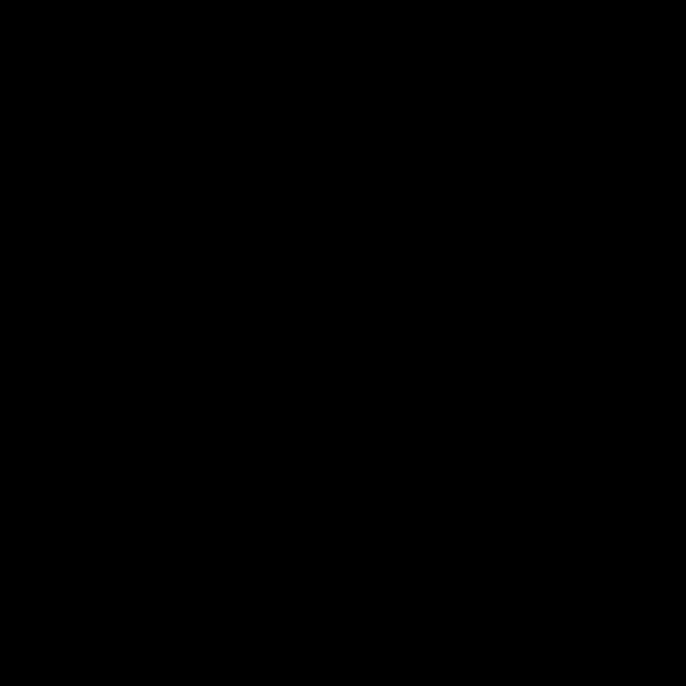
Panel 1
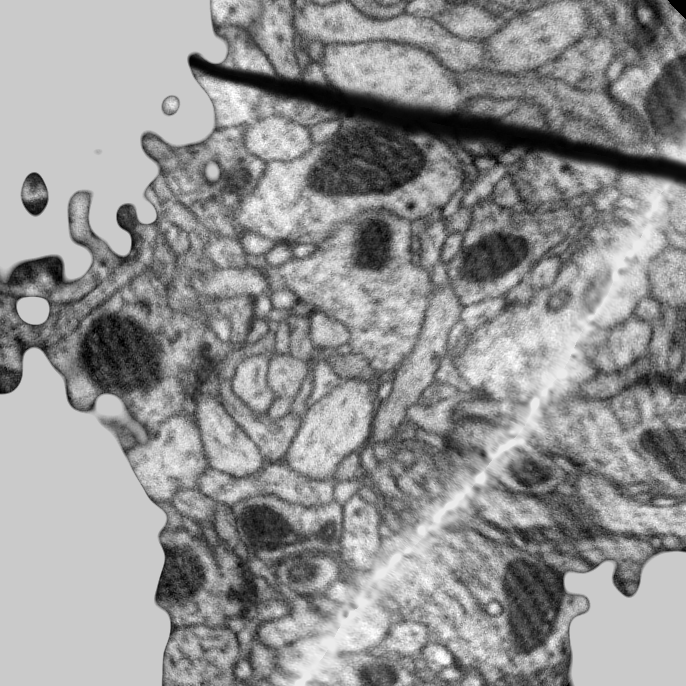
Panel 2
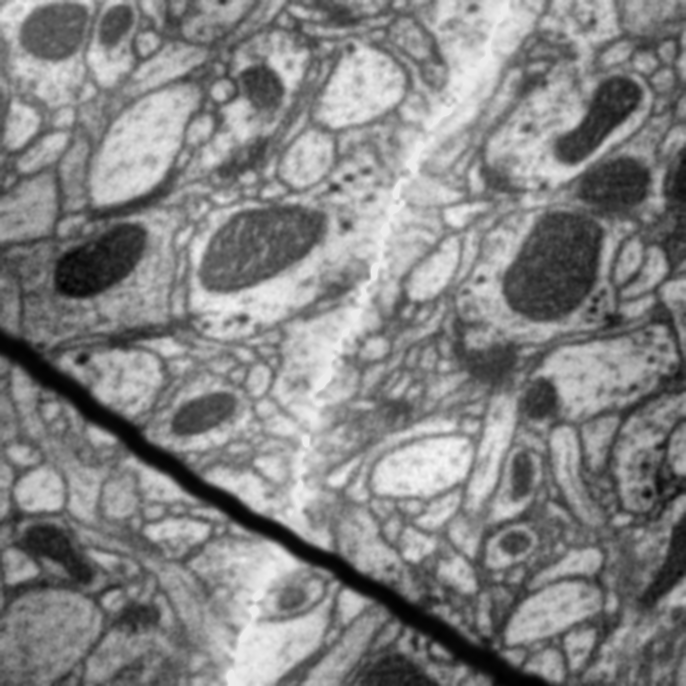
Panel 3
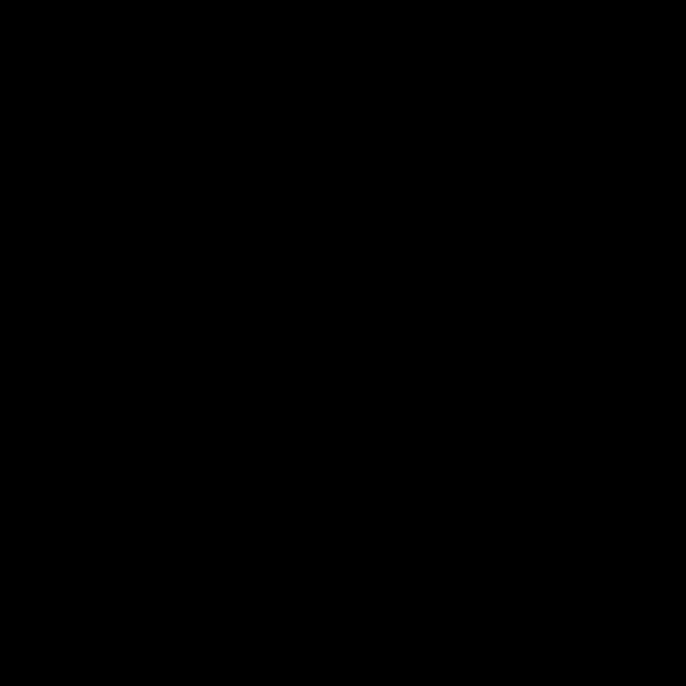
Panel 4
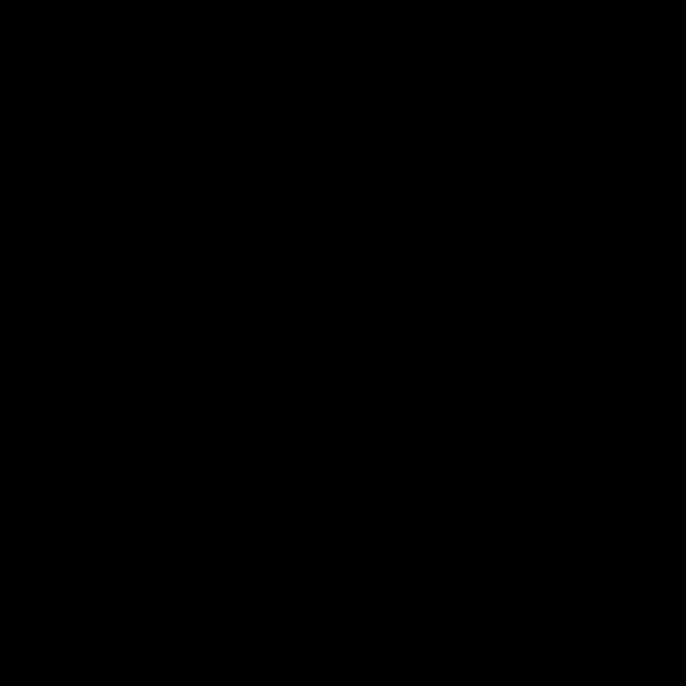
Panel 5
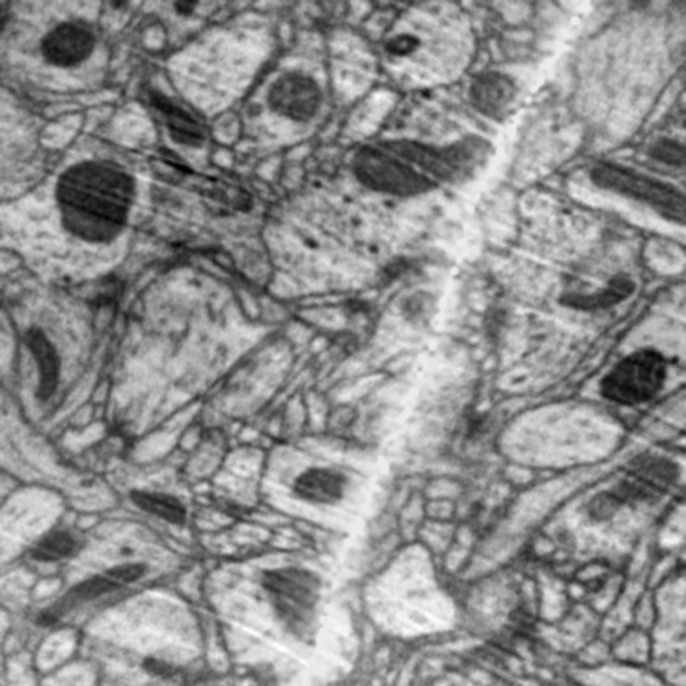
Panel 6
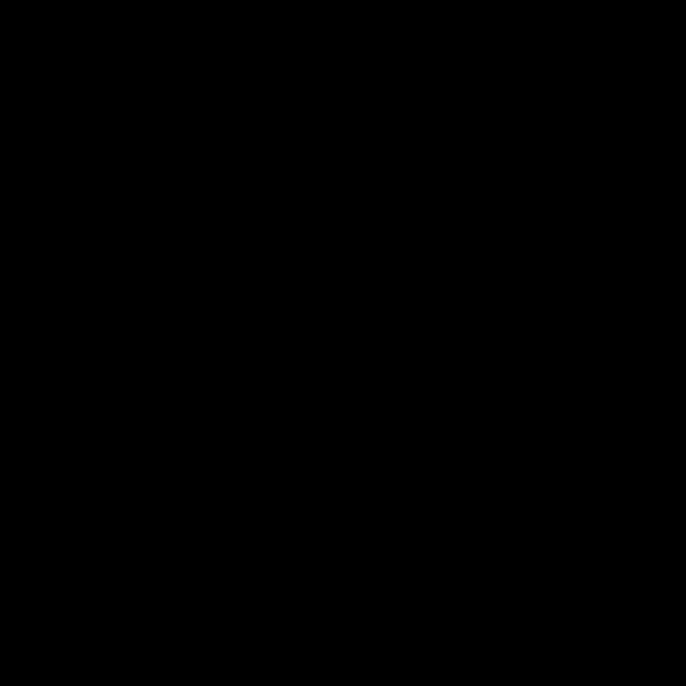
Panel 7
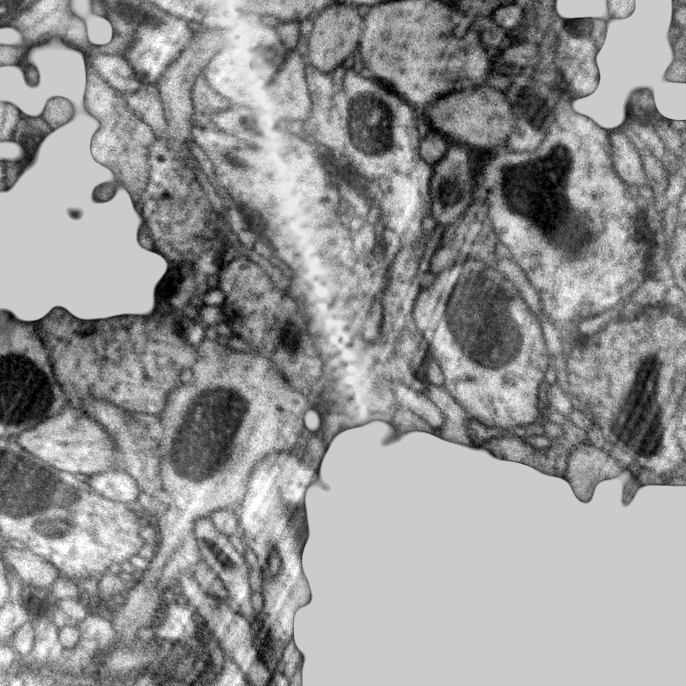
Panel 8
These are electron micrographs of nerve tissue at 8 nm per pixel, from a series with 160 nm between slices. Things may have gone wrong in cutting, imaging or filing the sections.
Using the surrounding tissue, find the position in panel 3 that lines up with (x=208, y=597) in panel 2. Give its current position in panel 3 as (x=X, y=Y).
(x=597, y=507)

